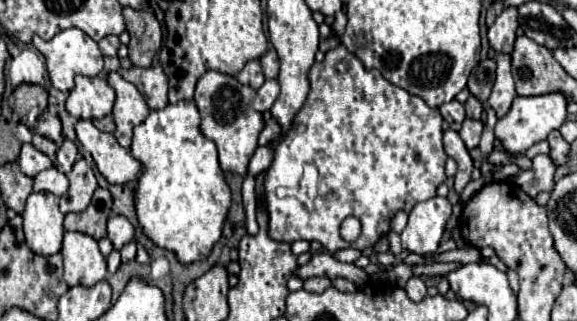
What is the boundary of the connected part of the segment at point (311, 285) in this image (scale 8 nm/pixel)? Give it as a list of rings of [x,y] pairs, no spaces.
[[[319,276],[319,278],[307,278],[305,282],[303,282],[303,288],[307,290],[307,292],[317,292],[317,294],[321,294],[323,290],[327,290],[331,286],[331,280],[327,278],[327,276]]]

